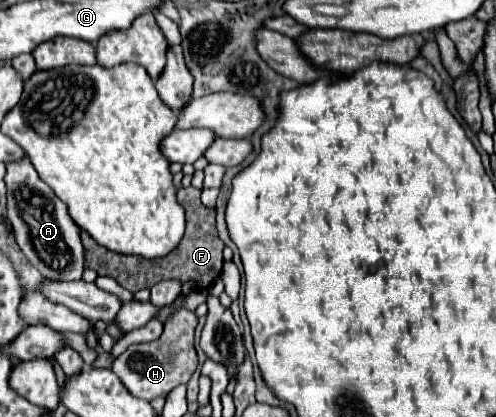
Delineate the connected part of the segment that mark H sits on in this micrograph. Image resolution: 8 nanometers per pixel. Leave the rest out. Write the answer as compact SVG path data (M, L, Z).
M176 308L170 314L170 322L164 324L164 334L148 344L132 344L120 354L112 370L128 388L128 392L142 400L154 400L158 396L166 396L174 386L186 384L198 366L198 356L194 350L194 330L198 326L198 318L188 308Z

